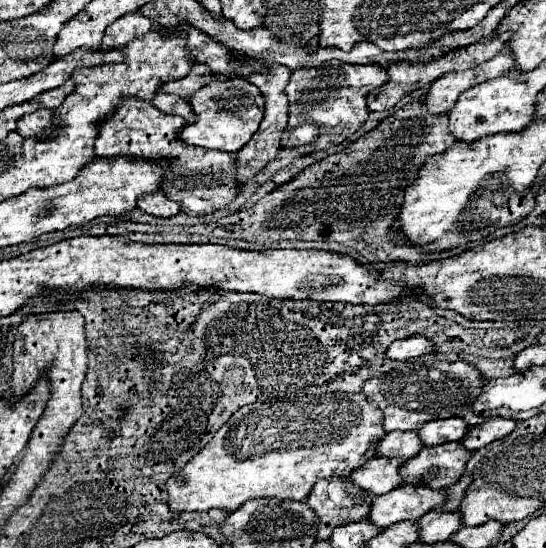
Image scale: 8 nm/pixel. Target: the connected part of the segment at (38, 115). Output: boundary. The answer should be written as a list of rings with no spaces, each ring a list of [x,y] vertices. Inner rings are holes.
[[[37,109],[31,115],[23,115],[17,121],[17,133],[23,137],[43,139],[55,135],[57,129],[51,125],[53,111],[51,109]]]

